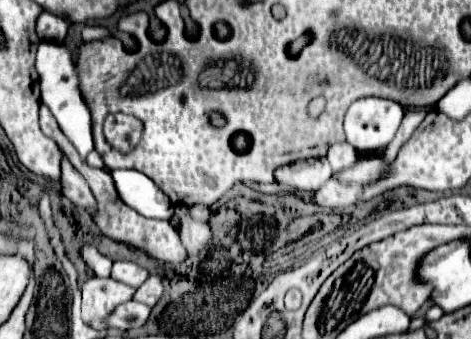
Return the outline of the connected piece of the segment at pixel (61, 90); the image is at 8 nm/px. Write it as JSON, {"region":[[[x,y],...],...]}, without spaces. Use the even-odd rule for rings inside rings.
{"region":[[[41,42],[37,48],[35,68],[39,74],[39,86],[41,86],[41,102],[51,110],[55,120],[59,122],[63,134],[71,140],[71,144],[77,148],[81,158],[87,158],[87,154],[93,150],[93,138],[91,138],[91,114],[89,106],[85,104],[81,90],[79,90],[79,74],[75,70],[73,54],[67,46],[55,44],[55,42]]]}

